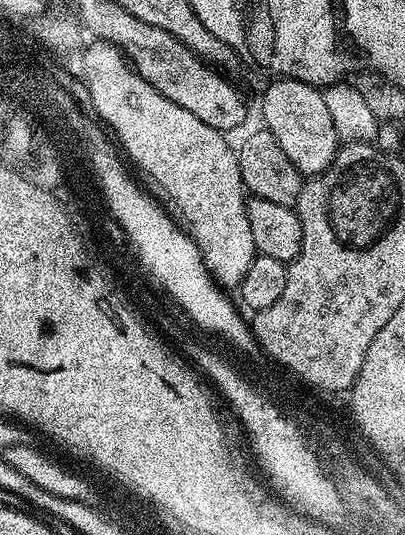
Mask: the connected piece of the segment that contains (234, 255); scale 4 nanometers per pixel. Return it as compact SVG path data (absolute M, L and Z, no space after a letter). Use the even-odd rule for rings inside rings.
M92 41L84 49L81 70L82 66L94 113L104 118L109 130L111 125L128 156L167 197L175 222L195 242L215 282L223 288L238 288L256 258L247 215L249 194L244 189L238 153L233 146L231 150L220 131L201 124L193 112L185 112L161 96L135 71L118 46ZM186 178L187 186L179 186Z

